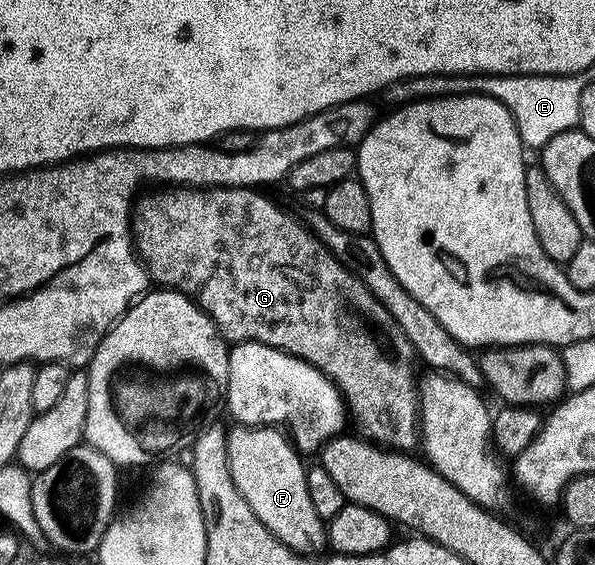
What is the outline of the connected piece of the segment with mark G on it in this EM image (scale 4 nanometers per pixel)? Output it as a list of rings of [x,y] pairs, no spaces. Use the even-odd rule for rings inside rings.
[[[175,187],[170,191],[162,192],[165,193],[161,197],[155,197],[143,210],[140,208],[138,210],[137,216],[133,221],[133,233],[137,238],[137,253],[141,258],[143,264],[146,266],[146,271],[150,280],[154,282],[156,286],[162,287],[167,291],[178,291],[181,293],[186,293],[188,297],[192,299],[197,299],[197,304],[204,313],[208,313],[211,316],[211,321],[219,329],[219,333],[223,336],[224,341],[228,343],[240,343],[240,342],[255,342],[257,344],[264,345],[265,347],[279,349],[281,352],[285,352],[293,357],[299,357],[304,361],[305,364],[311,364],[313,368],[316,368],[317,371],[323,372],[325,376],[332,381],[333,384],[340,391],[340,395],[346,401],[347,412],[349,414],[350,420],[355,423],[356,427],[360,429],[358,432],[362,434],[367,441],[374,443],[380,447],[386,447],[391,451],[411,451],[411,448],[418,446],[421,441],[421,385],[417,380],[415,382],[415,365],[417,366],[417,354],[415,348],[409,343],[409,339],[401,331],[401,327],[397,327],[397,323],[393,319],[393,315],[389,315],[389,311],[385,311],[385,307],[381,307],[381,303],[373,295],[373,291],[369,291],[369,287],[365,287],[365,283],[361,283],[361,279],[357,279],[348,271],[345,266],[338,261],[335,256],[326,249],[323,245],[323,242],[311,232],[310,228],[306,224],[299,225],[299,221],[295,217],[290,217],[285,210],[282,209],[279,205],[274,205],[267,197],[263,196],[260,192],[257,192],[253,189],[189,189],[186,187]]]

